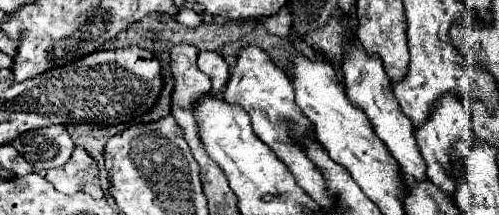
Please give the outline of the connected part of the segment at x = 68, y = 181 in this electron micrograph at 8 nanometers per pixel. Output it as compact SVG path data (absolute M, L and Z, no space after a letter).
M82 147L74 149L70 161L64 167L38 171L38 175L46 177L60 193L74 195L78 191L84 191L94 199L104 197L98 183L98 165Z

